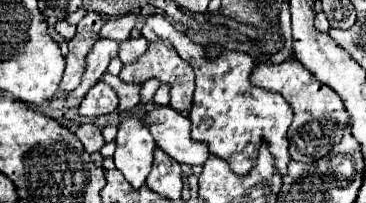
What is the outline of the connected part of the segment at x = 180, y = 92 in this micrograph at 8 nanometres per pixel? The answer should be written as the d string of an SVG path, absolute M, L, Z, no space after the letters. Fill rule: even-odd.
M154 41L154 43L150 43L150 49L146 49L146 53L142 57L138 57L136 61L124 65L118 77L124 83L136 83L136 85L142 85L146 79L158 79L160 83L166 83L170 87L170 103L168 103L168 107L172 107L178 113L190 111L190 107L192 107L192 101L194 101L194 97L192 97L194 95L192 67L178 57L176 49L168 41ZM148 73L150 73L150 77L148 77Z

